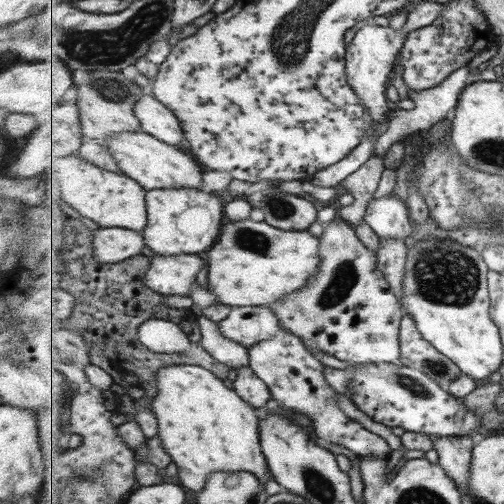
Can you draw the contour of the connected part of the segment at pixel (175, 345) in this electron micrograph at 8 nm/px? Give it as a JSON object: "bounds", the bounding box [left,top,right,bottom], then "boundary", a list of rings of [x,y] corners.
{"bounds":[139,318,191,355],"boundary":[[[162,318],[147,319],[141,324],[139,338],[146,347],[159,354],[181,355],[191,346],[187,333],[178,324]]]}

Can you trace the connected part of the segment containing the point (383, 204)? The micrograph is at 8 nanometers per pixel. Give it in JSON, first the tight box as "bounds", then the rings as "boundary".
{"bounds":[364,195,415,240],"boundary":[[[389,195],[371,200],[364,220],[380,240],[411,238],[415,227],[409,217],[407,203]]]}

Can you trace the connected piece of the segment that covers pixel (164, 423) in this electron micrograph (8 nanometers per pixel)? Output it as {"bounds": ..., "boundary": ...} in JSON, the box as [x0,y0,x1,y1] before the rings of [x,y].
{"bounds":[151,364,270,492],"boundary":[[[193,364],[165,366],[157,372],[157,396],[151,410],[159,421],[158,437],[178,468],[180,482],[199,492],[209,475],[227,471],[255,473],[264,484],[270,466],[261,444],[260,419],[235,388],[223,384],[211,370]]]}

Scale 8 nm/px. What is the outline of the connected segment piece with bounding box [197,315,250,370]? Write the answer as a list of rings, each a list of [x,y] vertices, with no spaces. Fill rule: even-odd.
[[[204,315],[199,316],[197,322],[199,322],[199,328],[201,328],[201,342],[199,342],[199,344],[206,352],[209,352],[215,360],[219,360],[219,362],[227,365],[227,367],[237,370],[248,366],[250,363],[249,347],[243,346],[230,338],[226,338],[220,331],[219,323],[213,322]]]

